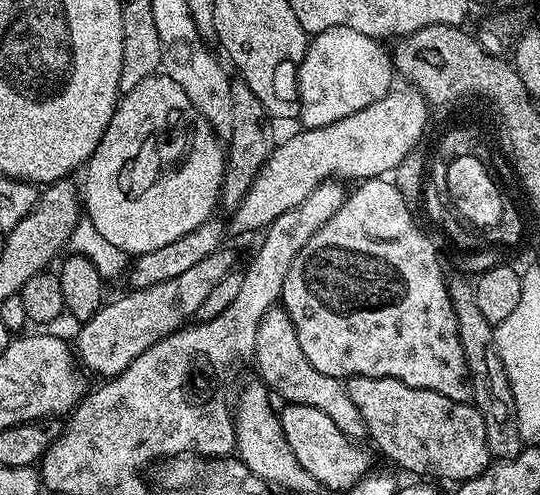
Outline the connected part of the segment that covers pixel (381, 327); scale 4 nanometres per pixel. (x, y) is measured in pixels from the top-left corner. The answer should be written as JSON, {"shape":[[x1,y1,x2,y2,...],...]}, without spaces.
{"shape":[[388,177,367,178,356,183,354,190,350,189,345,196,345,203,339,208,339,212,335,212,335,216,331,216,331,220,327,220,327,224,323,224,323,228,319,228,311,236,311,240,307,240,307,244,303,244,303,248,295,256,295,260,287,268,287,280,283,280,283,292,281,293,279,302,284,306,285,311,289,314,291,324,295,328,295,336,299,338,299,348,303,348,303,356,307,356,307,360,311,360,311,368,319,368,319,372,323,372,323,376,331,376,348,380,355,376,379,376,380,378,394,378,403,384,407,384,411,388,423,388,431,392,439,392,439,396,447,396,447,400,455,400,456,402,469,402,473,397,473,389,469,383,469,369,465,363,465,353,463,352,463,344,459,344,459,332,457,331,457,321,455,320,455,312,451,308,451,300,449,299,449,288,447,285,447,276,441,272,441,262,437,259,437,250,433,247,433,242,417,227,417,222,413,219,413,214,409,211,410,203,399,192,397,183]]}

